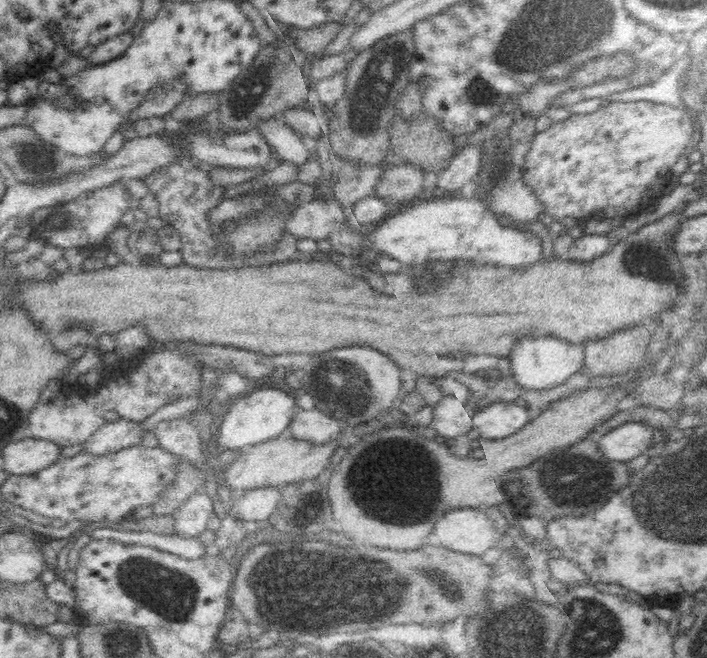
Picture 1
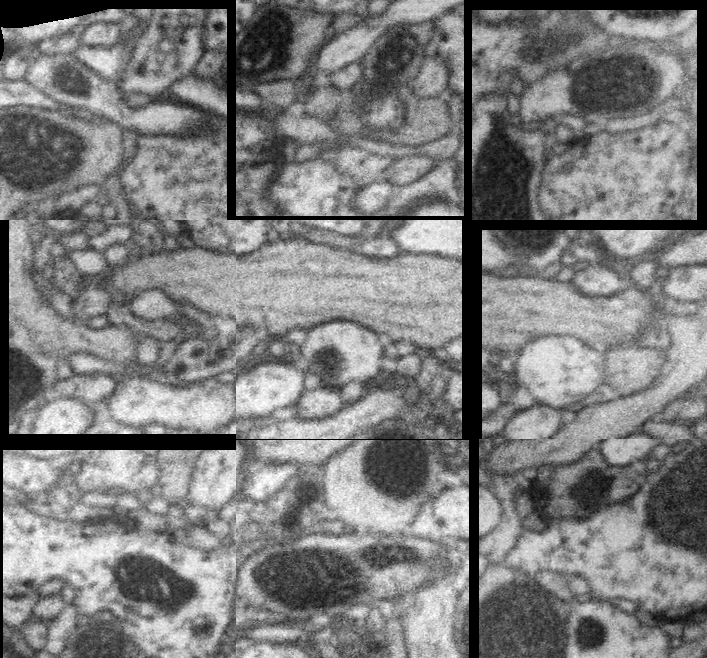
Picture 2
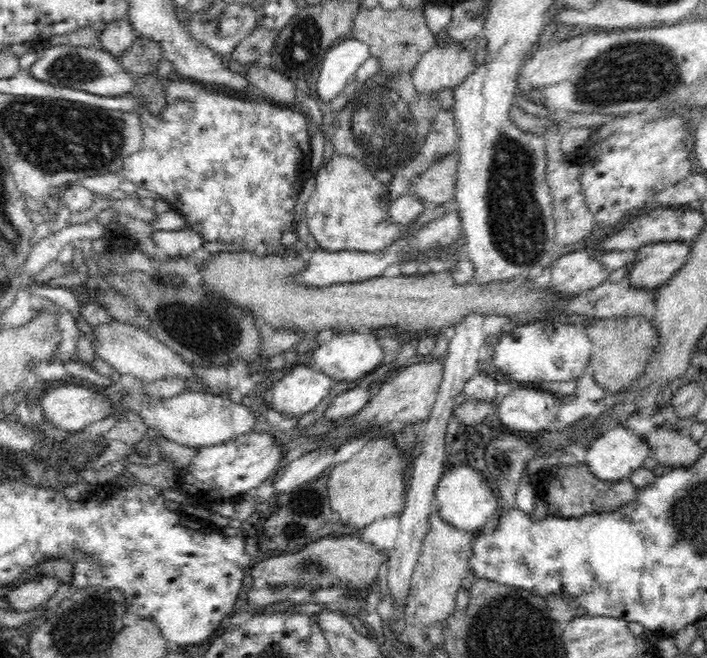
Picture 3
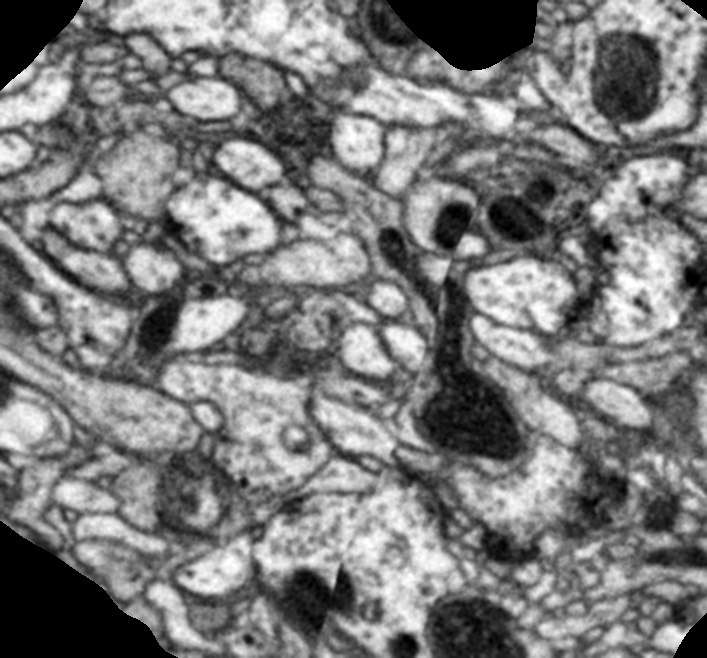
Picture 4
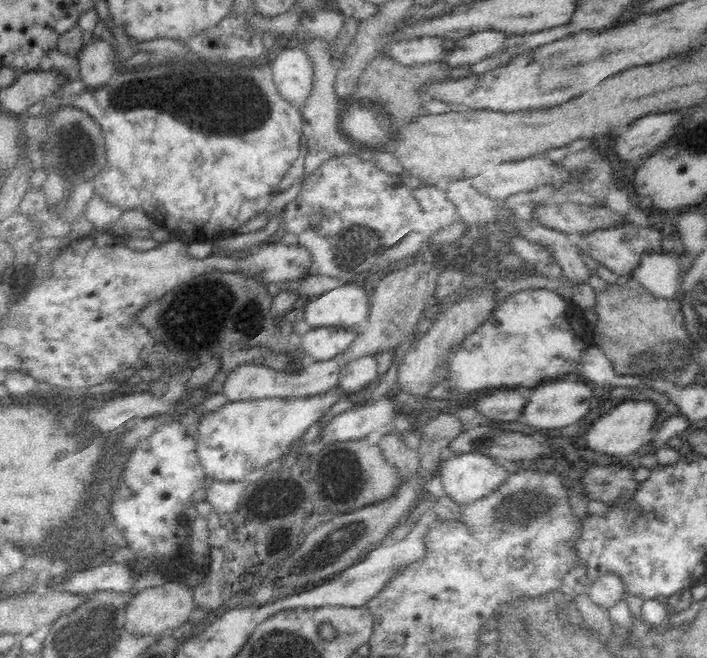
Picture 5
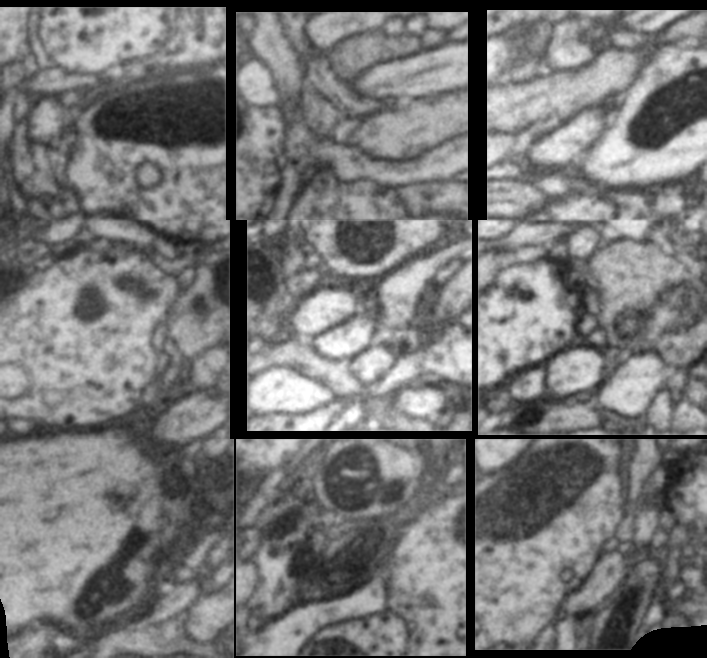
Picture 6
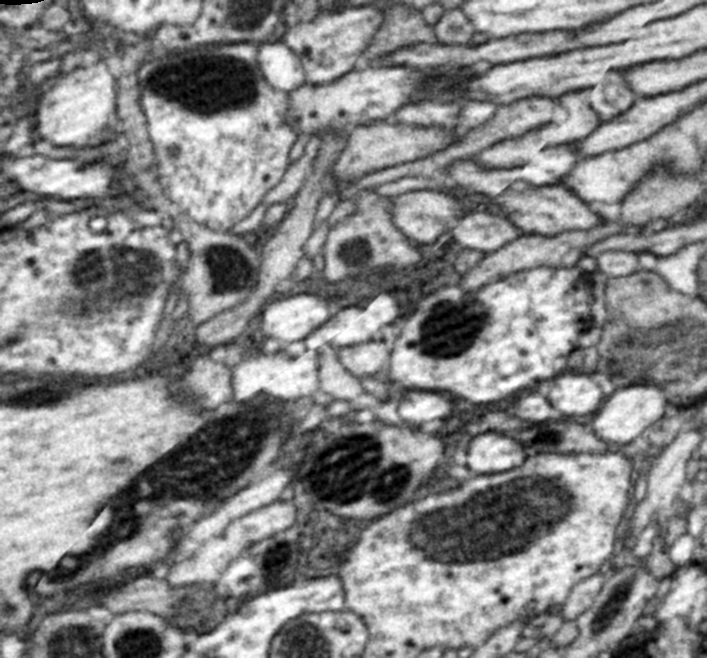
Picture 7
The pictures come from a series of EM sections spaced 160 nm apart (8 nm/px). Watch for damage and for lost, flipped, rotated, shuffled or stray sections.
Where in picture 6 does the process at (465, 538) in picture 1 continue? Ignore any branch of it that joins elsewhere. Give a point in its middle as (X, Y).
(495, 447)

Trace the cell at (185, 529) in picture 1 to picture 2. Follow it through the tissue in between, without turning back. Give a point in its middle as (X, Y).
(222, 468)

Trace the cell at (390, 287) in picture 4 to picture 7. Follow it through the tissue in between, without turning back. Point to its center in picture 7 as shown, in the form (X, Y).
(364, 360)

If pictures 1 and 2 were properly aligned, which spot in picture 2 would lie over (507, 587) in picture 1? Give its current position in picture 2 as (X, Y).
(508, 576)

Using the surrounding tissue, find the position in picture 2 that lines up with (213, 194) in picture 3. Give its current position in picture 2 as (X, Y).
(191, 205)

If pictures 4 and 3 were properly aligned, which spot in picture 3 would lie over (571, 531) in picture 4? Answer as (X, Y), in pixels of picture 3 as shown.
(75, 266)

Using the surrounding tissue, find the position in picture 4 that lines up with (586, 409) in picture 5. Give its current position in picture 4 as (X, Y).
(222, 140)

